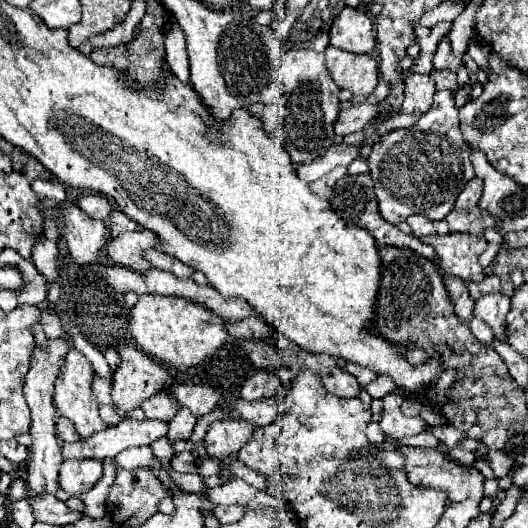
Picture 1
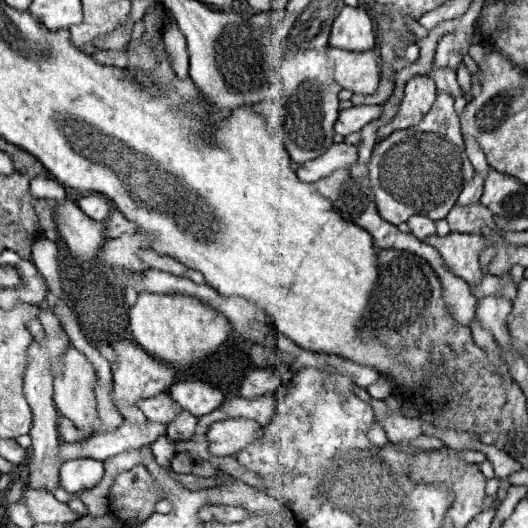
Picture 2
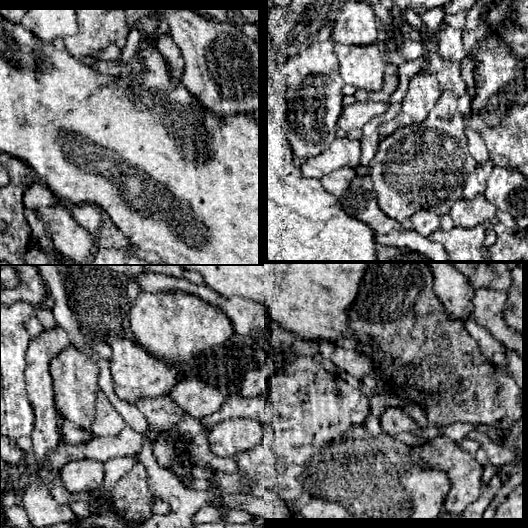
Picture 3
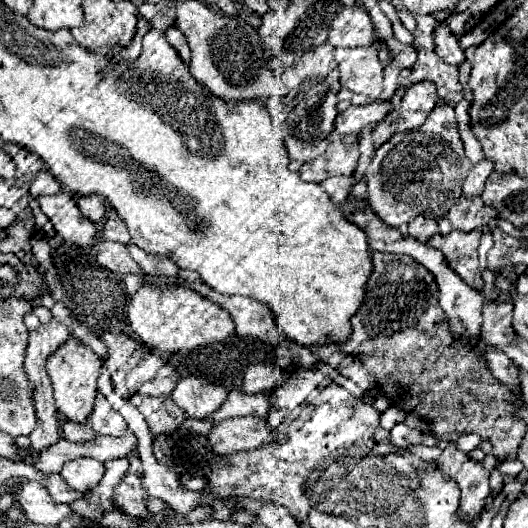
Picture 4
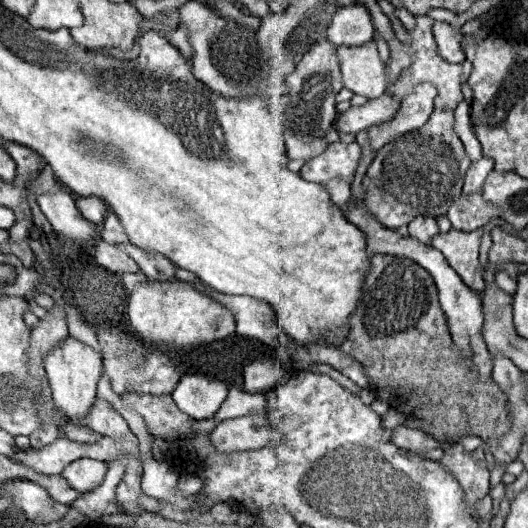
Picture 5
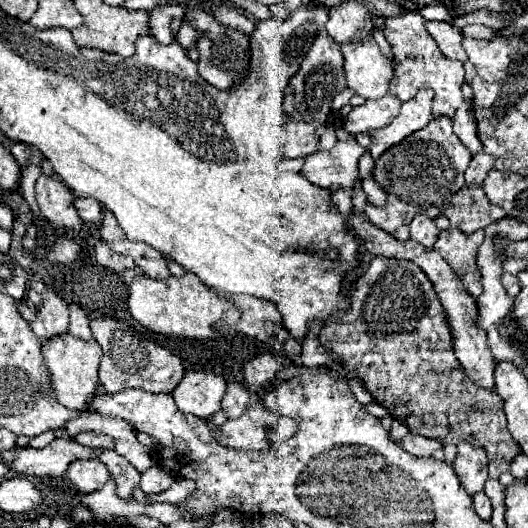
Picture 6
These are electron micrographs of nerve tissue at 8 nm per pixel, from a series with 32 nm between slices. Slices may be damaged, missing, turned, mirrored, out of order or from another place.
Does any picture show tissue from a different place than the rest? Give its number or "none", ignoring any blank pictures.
none

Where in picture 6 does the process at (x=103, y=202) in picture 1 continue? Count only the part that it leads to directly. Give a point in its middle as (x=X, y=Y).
(x=91, y=211)

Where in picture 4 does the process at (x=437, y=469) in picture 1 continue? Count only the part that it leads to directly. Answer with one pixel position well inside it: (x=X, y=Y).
(x=475, y=482)

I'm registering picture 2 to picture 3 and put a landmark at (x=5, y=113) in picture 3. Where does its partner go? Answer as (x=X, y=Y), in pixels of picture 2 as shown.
(x=11, y=103)

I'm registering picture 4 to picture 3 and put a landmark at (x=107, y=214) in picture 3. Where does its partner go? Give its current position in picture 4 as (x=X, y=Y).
(x=113, y=204)

